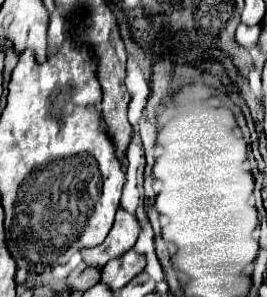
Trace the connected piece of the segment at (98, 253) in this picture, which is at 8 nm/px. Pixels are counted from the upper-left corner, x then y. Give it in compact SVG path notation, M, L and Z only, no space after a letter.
M119 208L115 224L113 224L109 236L105 238L105 242L95 248L81 250L83 260L89 266L105 266L109 260L119 258L127 250L131 250L137 242L139 232L141 232L141 226L139 226L139 220L135 218L135 214L129 214L127 210Z

